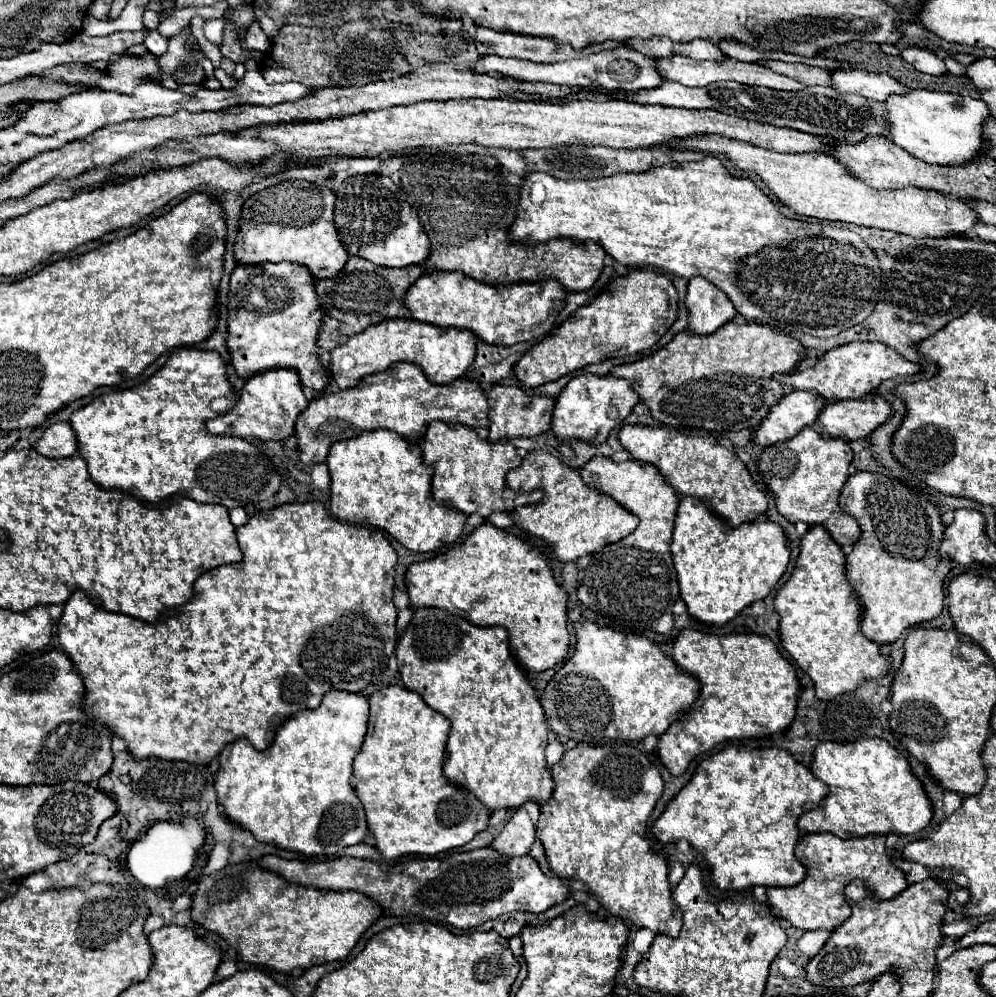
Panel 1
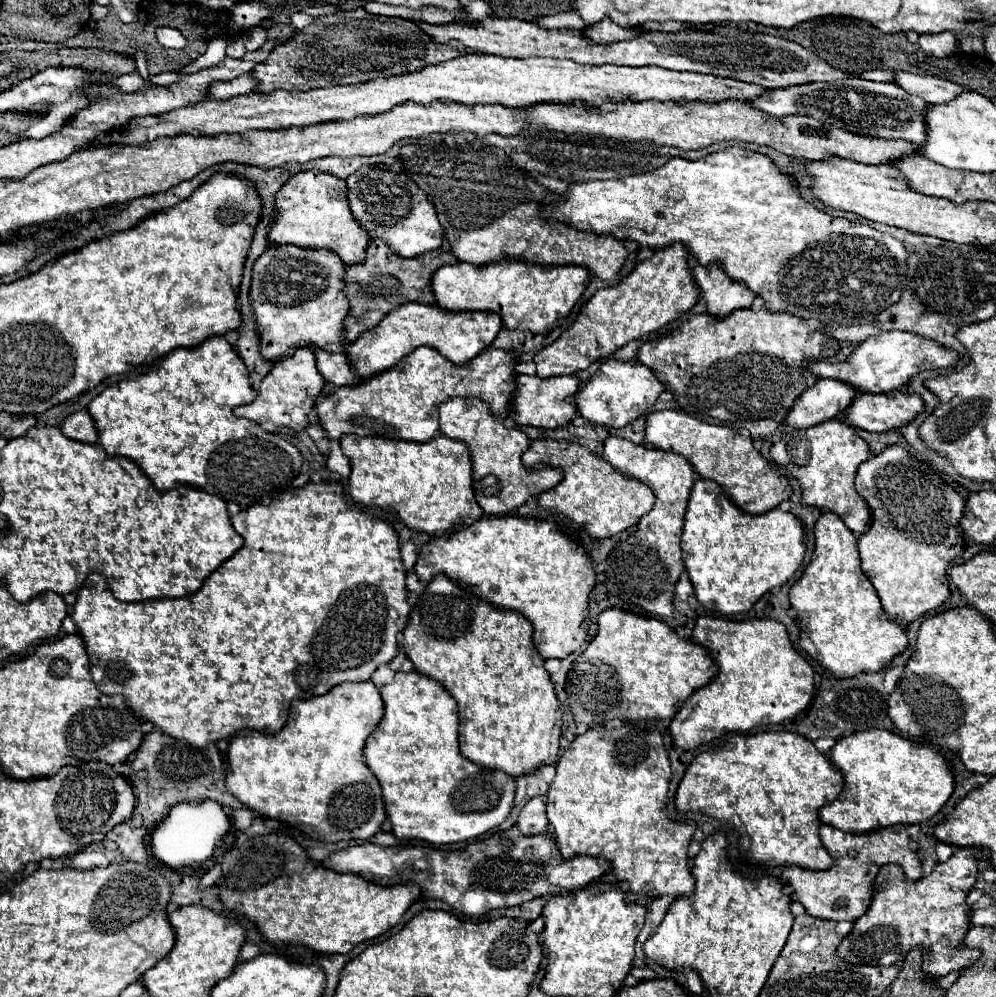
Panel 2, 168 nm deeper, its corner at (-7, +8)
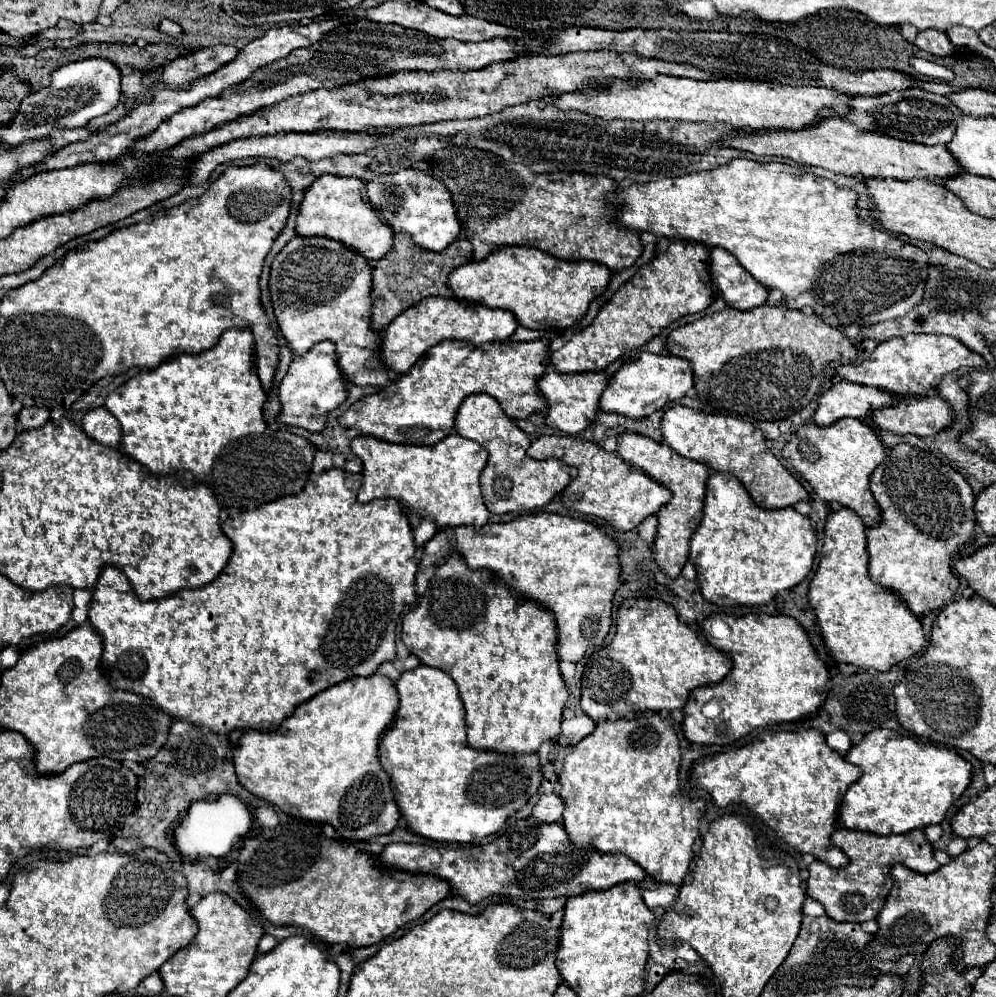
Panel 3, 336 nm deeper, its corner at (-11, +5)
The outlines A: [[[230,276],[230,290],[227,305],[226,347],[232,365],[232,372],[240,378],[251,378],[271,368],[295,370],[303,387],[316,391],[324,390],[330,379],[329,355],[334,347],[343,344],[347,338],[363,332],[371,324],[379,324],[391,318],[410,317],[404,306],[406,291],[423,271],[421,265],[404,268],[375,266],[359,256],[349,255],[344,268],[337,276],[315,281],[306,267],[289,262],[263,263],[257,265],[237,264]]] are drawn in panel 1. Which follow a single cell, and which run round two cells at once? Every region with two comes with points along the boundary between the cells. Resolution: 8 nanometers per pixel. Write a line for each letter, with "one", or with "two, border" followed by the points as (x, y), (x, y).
A: two, border (315, 281), (313, 289), (321, 311), (315, 341), (316, 353), (319, 362), (328, 371)

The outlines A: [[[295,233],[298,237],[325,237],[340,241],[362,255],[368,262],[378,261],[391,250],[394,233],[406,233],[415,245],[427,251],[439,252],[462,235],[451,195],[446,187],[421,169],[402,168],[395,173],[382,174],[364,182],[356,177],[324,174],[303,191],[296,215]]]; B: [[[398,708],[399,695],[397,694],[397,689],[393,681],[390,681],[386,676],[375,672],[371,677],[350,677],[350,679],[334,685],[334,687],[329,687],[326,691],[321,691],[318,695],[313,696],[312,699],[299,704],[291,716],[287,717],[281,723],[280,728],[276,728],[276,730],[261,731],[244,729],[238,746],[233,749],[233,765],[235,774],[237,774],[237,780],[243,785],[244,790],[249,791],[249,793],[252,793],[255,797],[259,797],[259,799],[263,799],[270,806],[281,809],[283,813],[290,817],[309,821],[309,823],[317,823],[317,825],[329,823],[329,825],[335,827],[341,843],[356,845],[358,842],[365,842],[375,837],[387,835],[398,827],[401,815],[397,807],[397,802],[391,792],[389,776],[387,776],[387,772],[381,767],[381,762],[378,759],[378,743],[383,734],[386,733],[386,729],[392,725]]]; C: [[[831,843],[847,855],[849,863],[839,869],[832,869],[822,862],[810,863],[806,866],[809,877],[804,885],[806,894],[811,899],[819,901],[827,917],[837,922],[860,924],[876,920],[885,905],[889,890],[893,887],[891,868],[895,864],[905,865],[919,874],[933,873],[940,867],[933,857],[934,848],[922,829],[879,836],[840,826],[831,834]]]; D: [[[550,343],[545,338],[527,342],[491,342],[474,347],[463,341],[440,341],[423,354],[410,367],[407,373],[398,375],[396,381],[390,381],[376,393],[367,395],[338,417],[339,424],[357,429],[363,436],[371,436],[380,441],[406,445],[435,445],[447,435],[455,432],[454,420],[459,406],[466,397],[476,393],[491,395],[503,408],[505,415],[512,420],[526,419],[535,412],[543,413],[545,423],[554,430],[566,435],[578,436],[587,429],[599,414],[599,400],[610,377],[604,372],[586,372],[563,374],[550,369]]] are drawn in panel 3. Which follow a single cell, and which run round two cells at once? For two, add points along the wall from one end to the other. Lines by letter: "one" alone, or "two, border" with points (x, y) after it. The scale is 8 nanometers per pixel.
A: two, border (365, 182), (364, 189), (366, 197), (370, 202), (370, 207), (394, 232)
B: one
C: one
D: two, border (549, 369), (536, 381), (536, 389), (545, 403), (543, 412)

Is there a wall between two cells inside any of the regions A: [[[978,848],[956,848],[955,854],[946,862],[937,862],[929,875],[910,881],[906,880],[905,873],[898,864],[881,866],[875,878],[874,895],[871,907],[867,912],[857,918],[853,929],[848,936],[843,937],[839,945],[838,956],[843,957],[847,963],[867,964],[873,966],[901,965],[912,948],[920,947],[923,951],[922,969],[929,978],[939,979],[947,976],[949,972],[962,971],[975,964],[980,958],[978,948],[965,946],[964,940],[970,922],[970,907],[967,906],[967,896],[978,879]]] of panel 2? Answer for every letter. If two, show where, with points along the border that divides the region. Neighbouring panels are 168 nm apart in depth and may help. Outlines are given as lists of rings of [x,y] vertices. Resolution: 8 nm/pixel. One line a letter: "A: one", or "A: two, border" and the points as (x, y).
A: one

